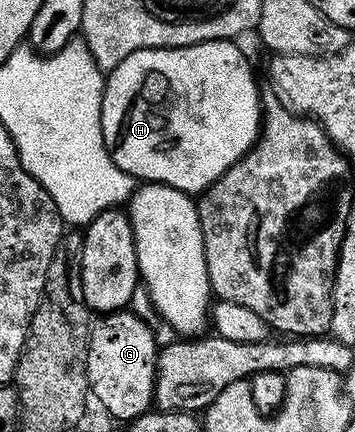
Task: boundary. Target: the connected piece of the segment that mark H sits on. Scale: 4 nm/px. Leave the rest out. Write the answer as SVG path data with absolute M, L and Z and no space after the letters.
M236 40L204 41L191 47L179 47L178 49L140 49L123 63L119 63L114 69L108 70L105 78L105 90L103 91L103 103L101 104L101 126L103 127L103 139L109 148L111 159L124 173L129 173L141 183L156 183L165 186L166 189L177 189L183 195L200 195L213 185L230 167L249 152L256 143L261 132L263 120L263 97L257 94L257 81L253 78L253 69L245 58L243 50L237 46Z

